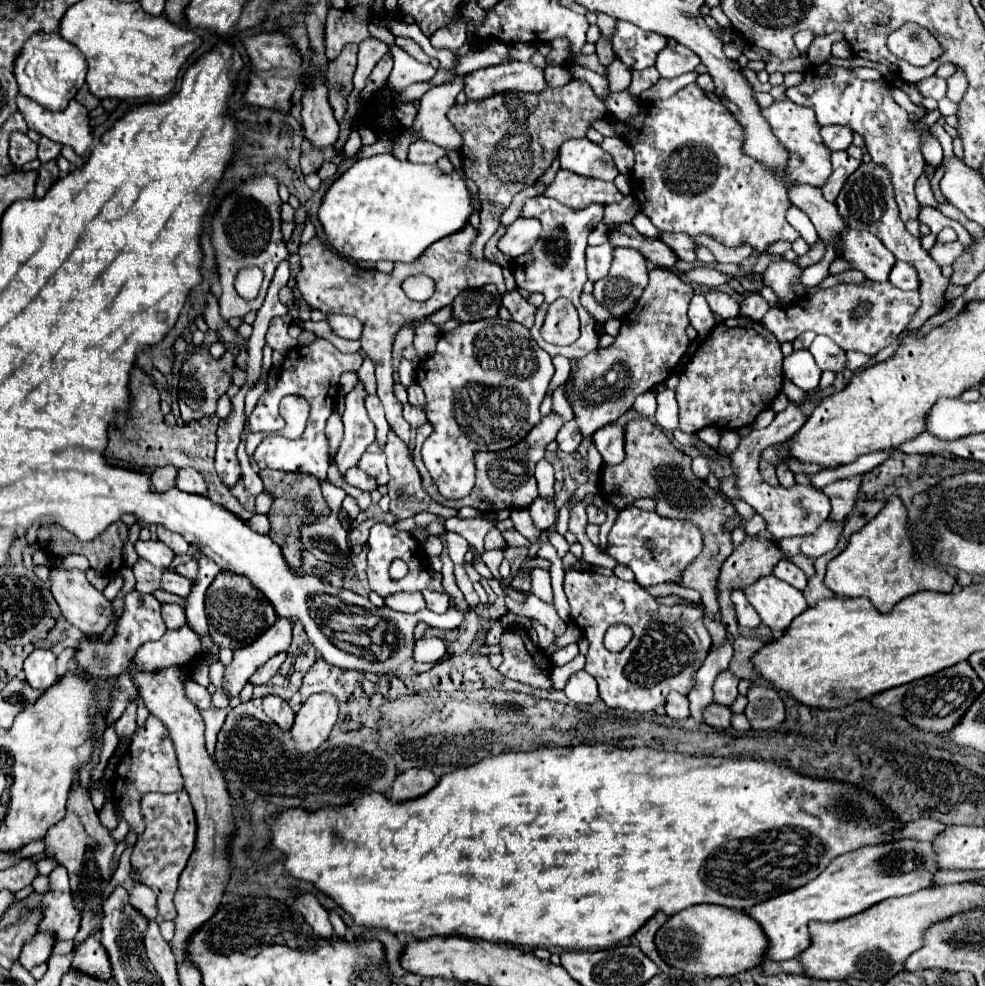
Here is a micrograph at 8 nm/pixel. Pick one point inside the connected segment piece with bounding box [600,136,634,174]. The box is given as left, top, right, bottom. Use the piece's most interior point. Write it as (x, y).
(622, 153)

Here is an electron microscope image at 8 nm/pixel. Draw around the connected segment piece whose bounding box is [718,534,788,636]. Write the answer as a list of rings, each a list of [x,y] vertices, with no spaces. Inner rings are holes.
[[[760,534],[760,536],[748,536],[738,548],[734,548],[734,552],[728,556],[728,560],[722,564],[720,570],[720,578],[718,578],[718,600],[720,600],[720,612],[722,612],[722,624],[728,630],[728,634],[738,636],[738,622],[736,622],[736,614],[732,612],[732,600],[730,600],[730,592],[736,588],[746,588],[748,584],[756,582],[758,576],[768,576],[772,574],[774,566],[782,560],[788,558],[786,554],[780,552],[780,548],[776,546],[774,538],[768,534]]]

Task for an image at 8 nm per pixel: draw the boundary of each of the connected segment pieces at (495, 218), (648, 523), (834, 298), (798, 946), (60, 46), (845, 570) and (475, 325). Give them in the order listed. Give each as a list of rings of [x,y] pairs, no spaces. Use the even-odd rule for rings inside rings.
[[[580,80],[562,88],[546,88],[536,94],[508,90],[504,94],[484,98],[482,102],[468,100],[466,104],[454,104],[448,110],[448,120],[462,136],[462,168],[466,176],[476,182],[482,198],[478,238],[470,246],[474,258],[482,258],[484,244],[498,230],[502,212],[520,190],[534,184],[550,168],[562,142],[576,136],[584,138],[592,120],[604,114],[604,102],[600,102],[600,98],[594,96],[594,90]]]
[[[624,508],[608,534],[608,548],[606,552],[632,568],[635,580],[644,587],[658,584],[672,584],[680,582],[682,570],[694,562],[694,558],[702,552],[702,532],[686,520],[668,520],[658,516],[656,512],[646,512],[640,508]],[[652,542],[652,548],[648,546]]]
[[[850,282],[850,284],[836,284],[828,290],[818,290],[816,294],[808,294],[804,298],[798,298],[796,302],[784,306],[776,306],[764,314],[760,320],[768,330],[774,334],[774,338],[784,342],[794,342],[796,336],[800,336],[806,330],[812,330],[816,334],[824,334],[832,338],[842,350],[858,350],[866,356],[876,356],[882,348],[892,344],[906,324],[912,320],[914,312],[918,310],[921,301],[916,292],[898,290],[890,282]],[[860,304],[868,304],[866,312],[862,316],[856,314],[856,308]]]
[[[904,838],[894,844],[866,846],[834,858],[832,864],[824,870],[824,874],[820,874],[820,878],[814,878],[806,886],[786,892],[778,898],[770,898],[762,904],[756,904],[748,910],[748,914],[760,922],[762,930],[768,936],[768,960],[790,960],[806,950],[808,924],[812,920],[842,920],[864,912],[886,898],[906,896],[916,890],[928,888],[932,886],[932,876],[936,872],[936,852],[930,842]]]
[[[34,34],[24,44],[24,50],[16,56],[16,82],[18,92],[32,98],[46,110],[58,112],[64,110],[70,102],[70,98],[76,96],[76,92],[82,88],[86,78],[86,58],[80,54],[76,46],[72,46],[68,40],[64,40],[60,34]]]
[[[892,496],[884,504],[884,510],[880,510],[880,514],[876,514],[868,526],[850,536],[846,550],[828,564],[824,582],[836,596],[866,596],[880,612],[890,612],[896,602],[920,590],[952,592],[956,576],[916,558],[906,508],[898,496]]]
[[[500,316],[460,324],[458,328],[440,336],[434,356],[430,356],[418,370],[416,382],[426,394],[426,416],[434,432],[422,446],[422,458],[440,494],[448,500],[460,500],[470,494],[476,480],[474,454],[478,450],[504,450],[514,446],[540,422],[540,404],[546,396],[554,364],[530,338],[528,328]]]

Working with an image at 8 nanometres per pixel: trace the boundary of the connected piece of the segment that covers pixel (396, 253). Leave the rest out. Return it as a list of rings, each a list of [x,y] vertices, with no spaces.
[[[376,154],[354,162],[328,188],[318,218],[324,226],[326,238],[332,244],[332,248],[352,262],[360,262],[360,260],[414,262],[430,244],[462,230],[468,224],[472,212],[476,210],[472,198],[474,194],[466,186],[466,176],[458,168],[446,174],[438,166],[412,164],[408,160],[400,162],[392,154]]]

